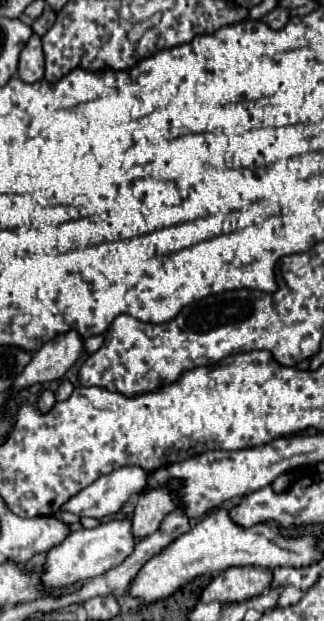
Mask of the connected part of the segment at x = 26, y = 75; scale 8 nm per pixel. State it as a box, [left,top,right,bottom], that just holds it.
[19,34,45,84]

